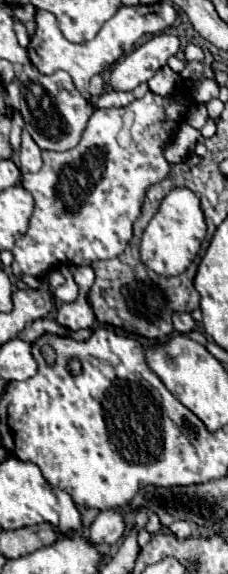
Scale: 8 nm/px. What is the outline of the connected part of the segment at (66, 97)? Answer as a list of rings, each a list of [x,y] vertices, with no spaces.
[[[28,62],[20,68],[16,74],[16,80],[20,84],[22,100],[20,112],[26,122],[26,130],[34,138],[34,142],[42,150],[70,150],[80,142],[80,136],[86,128],[86,122],[90,114],[94,112],[94,106],[82,98],[82,94],[76,90],[70,74],[66,72],[54,72],[50,76],[40,74],[34,70],[34,64]]]

